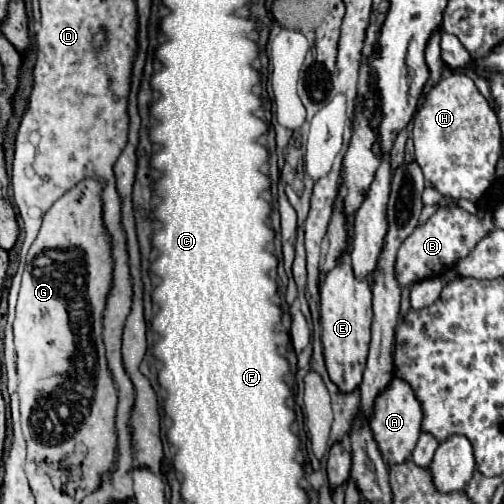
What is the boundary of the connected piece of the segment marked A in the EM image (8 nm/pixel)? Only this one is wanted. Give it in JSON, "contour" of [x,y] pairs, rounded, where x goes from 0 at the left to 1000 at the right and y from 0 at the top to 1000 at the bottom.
{"contour":[[[778,752],[770,772],[750,784],[742,823],[734,831],[734,851],[742,859],[742,875],[750,879],[750,891],[774,927],[802,919],[817,903],[817,895],[829,879],[829,867],[833,867],[833,839],[837,839],[833,800],[821,788],[813,764],[806,764],[794,752]]]}

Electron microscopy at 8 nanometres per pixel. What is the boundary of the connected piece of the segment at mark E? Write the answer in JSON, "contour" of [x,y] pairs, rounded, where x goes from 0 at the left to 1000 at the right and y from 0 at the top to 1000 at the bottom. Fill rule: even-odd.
{"contour":[[[694,522],[667,526],[643,554],[635,573],[635,645],[643,716],[659,760],[679,780],[698,780],[718,760],[726,732],[726,708],[734,688],[734,641],[738,641],[738,577],[730,558],[710,558]]]}

